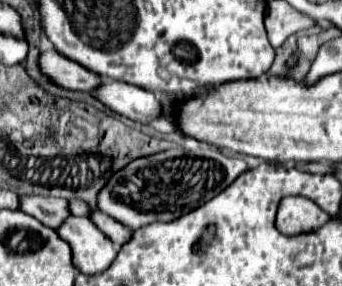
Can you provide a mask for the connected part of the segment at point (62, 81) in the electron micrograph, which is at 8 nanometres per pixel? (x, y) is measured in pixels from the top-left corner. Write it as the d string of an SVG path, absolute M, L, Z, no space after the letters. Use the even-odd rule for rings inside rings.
M42 39L40 47L42 47L40 55L42 73L46 73L60 87L74 91L92 91L92 89L96 91L102 85L102 77L98 73L60 55L48 39Z

